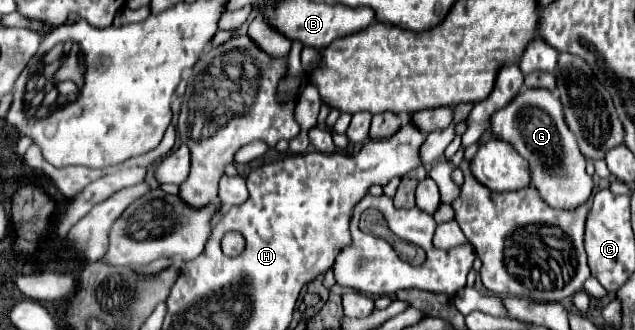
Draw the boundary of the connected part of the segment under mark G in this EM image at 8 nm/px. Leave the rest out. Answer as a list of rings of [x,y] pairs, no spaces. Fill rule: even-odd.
[[[522,89],[506,107],[496,111],[490,117],[490,133],[506,143],[512,143],[512,147],[528,161],[530,169],[530,187],[538,191],[538,195],[554,209],[578,209],[588,203],[588,199],[594,193],[594,181],[586,173],[586,159],[582,151],[578,149],[576,137],[570,131],[570,127],[564,121],[562,101],[560,97],[550,89]]]

